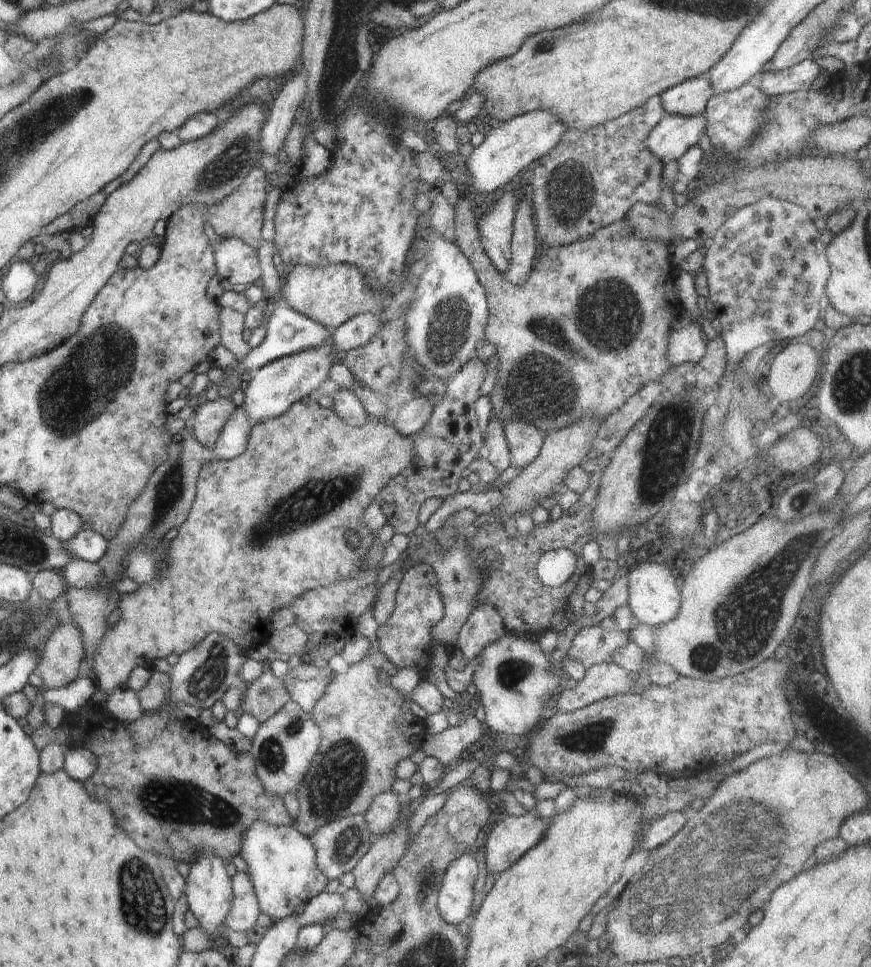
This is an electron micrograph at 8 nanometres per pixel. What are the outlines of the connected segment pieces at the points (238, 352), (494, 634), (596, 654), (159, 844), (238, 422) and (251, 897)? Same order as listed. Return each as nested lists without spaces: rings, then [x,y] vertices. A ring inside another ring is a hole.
[[[220,306],[218,321],[220,334],[219,344],[234,354],[238,362],[241,362],[251,350],[242,336],[243,330],[245,329],[244,315],[232,308]]]
[[[490,602],[474,607],[457,639],[457,646],[466,664],[477,658],[486,646],[502,638],[504,630],[505,622]]]
[[[601,625],[585,627],[574,636],[564,658],[580,662],[586,670],[599,663],[608,663],[612,656],[634,642],[628,632],[606,629]]]
[[[84,704],[74,714],[66,716],[66,721],[58,726],[58,730],[50,730],[50,740],[64,742],[61,743],[63,747],[69,744],[70,747],[86,747],[96,755],[98,766],[92,776],[83,782],[84,787],[88,794],[92,794],[92,798],[102,798],[112,806],[112,814],[116,814],[116,822],[120,822],[120,828],[128,830],[128,834],[132,834],[132,838],[136,838],[136,842],[140,842],[138,845],[144,850],[155,853],[164,850],[164,858],[166,854],[170,854],[172,860],[186,864],[192,864],[200,856],[212,854],[227,865],[232,856],[239,854],[242,836],[254,822],[266,822],[274,826],[295,824],[283,799],[266,794],[256,776],[252,754],[234,752],[222,740],[216,739],[203,722],[170,718],[148,744],[136,744],[132,740],[130,724],[112,722],[110,728],[110,720],[106,720],[104,714],[88,714],[88,711],[90,704]],[[79,712],[78,719],[84,722],[82,729],[69,723],[71,718],[76,719]]]
[[[237,408],[235,414],[224,424],[216,443],[205,448],[209,454],[207,462],[231,460],[243,454],[252,428],[252,422],[245,411]]]
[[[238,871],[231,878],[232,906],[224,924],[234,931],[244,931],[254,928],[256,919],[260,916],[260,908],[250,877],[243,871]]]

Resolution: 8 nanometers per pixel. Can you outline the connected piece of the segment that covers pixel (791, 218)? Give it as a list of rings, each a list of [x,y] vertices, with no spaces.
[[[771,197],[750,206],[737,207],[715,231],[712,240],[703,246],[702,267],[707,277],[709,298],[718,308],[715,316],[722,323],[720,336],[726,345],[730,372],[734,372],[737,364],[749,357],[753,349],[767,342],[788,341],[811,332],[821,320],[819,303],[831,273],[820,234],[804,207]]]

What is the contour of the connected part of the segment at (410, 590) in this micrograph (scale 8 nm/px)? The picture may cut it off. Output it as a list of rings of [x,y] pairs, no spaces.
[[[416,562],[399,582],[394,611],[390,619],[379,626],[375,637],[380,642],[381,654],[399,669],[408,664],[408,652],[400,650],[414,650],[414,644],[420,644],[420,640],[430,641],[431,629],[443,618],[443,603],[438,586],[435,571],[427,562]]]

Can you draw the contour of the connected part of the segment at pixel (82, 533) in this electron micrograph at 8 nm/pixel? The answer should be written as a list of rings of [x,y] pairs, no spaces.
[[[81,529],[64,544],[74,559],[98,563],[107,553],[108,541],[98,531]]]

